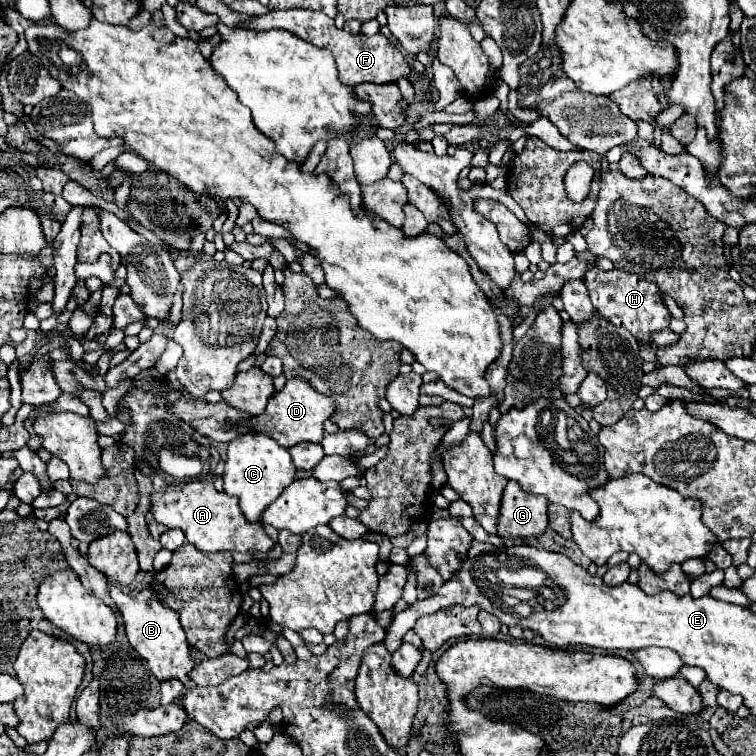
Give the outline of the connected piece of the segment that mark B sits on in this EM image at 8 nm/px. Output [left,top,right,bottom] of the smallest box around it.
[110,587,196,689]

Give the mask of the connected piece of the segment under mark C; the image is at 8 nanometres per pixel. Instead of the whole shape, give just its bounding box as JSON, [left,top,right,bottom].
[224,433,296,523]

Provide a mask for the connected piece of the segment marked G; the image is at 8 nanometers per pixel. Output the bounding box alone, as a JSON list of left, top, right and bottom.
[498,481,548,539]

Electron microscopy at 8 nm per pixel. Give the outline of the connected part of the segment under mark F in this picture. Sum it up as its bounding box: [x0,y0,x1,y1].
[236,9,410,85]

